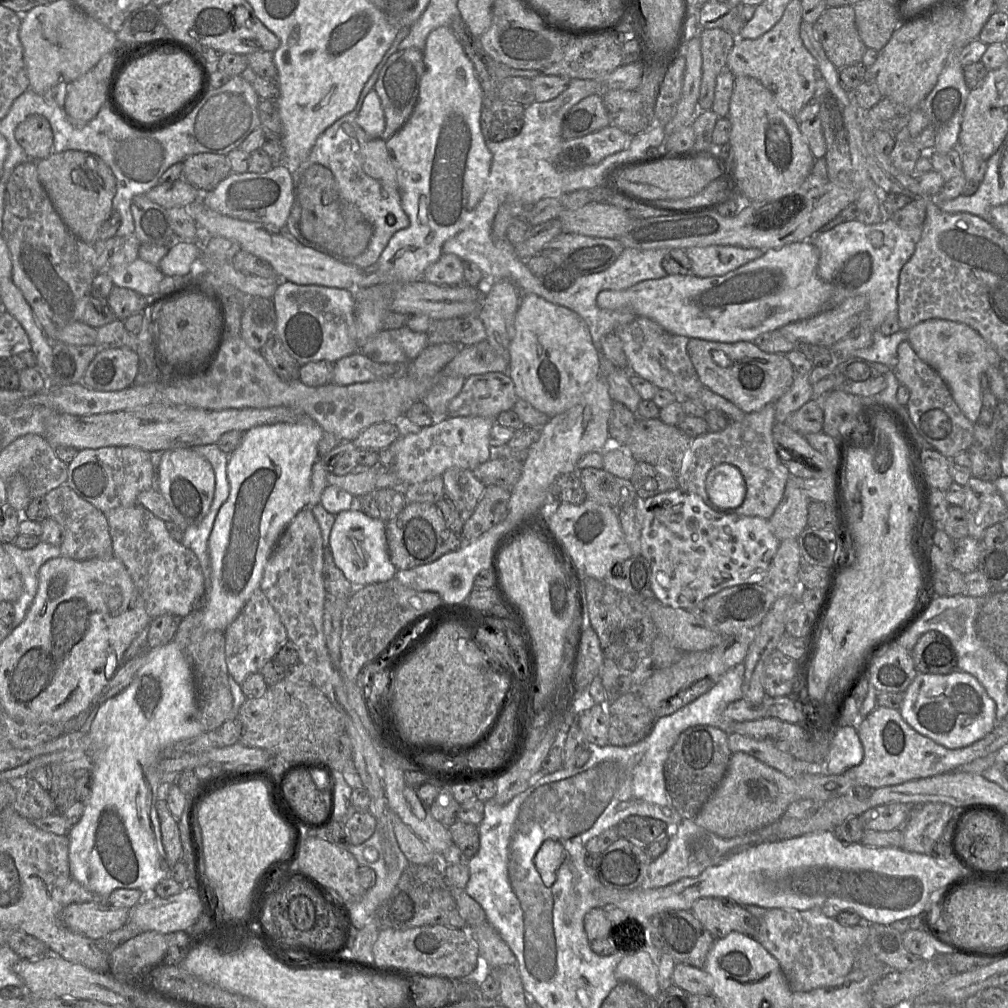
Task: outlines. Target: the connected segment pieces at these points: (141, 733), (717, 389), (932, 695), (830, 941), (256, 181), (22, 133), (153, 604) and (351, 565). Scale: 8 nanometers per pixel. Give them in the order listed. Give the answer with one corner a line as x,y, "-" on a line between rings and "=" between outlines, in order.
174,640
146,650
146,662
138,670
131,684
98,709
89,731
92,791
86,801
80,801
85,804
83,815
68,833
71,873
98,898
106,900
110,893
118,888
138,889
144,895
155,895
156,885
169,877
170,867
155,807
160,785
157,763
164,748
201,733
203,725
199,721
192,668
184,649
=
689,338
687,352
703,386
746,414
775,403
793,383
795,369
787,357
764,352
753,342
723,343
=
963,671
946,675
917,674
904,692
899,712
919,734
949,749
969,746
996,726
995,702
973,675
=
773,908
768,909
765,915
759,919
760,920
760,931
757,936
757,941
759,941
763,947
769,951
780,963
781,969
792,989
793,992
808,992
816,988
824,988
824,987
837,987
842,985
845,982
848,974
850,973
857,951
863,945
866,945
866,940
869,934
869,927
866,924
872,923
859,923
855,926
844,926
837,922
835,918
826,917
824,914
817,910
797,910
797,909
790,909
790,908
=
275,164
264,173
230,173
212,190
201,192
203,202
211,210
239,220
260,222
284,228
293,202
293,180
289,168
285,164
=
31,114
21,121
15,129
15,138
33,161
53,153
53,130
49,120
41,114
=
141,505
114,508
105,516
114,556
127,568
152,619
163,614
183,618
202,606
206,589
199,560
191,549
172,538
164,521
=
359,507
341,511
331,529
329,547
335,565
354,587
388,581
395,577
397,568
390,560
386,535
386,522
365,514

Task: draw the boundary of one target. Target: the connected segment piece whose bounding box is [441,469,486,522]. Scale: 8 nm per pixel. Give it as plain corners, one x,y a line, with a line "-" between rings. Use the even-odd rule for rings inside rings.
449,469
441,477
445,495
453,500
460,517
465,522
472,515
486,487
471,470

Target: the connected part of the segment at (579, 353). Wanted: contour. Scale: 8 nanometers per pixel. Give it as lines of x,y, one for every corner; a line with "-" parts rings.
521,294
514,321
515,333
509,346
508,375
518,399
530,403
550,417
579,403
591,384
600,376
598,351
583,319
574,311
546,301
535,294

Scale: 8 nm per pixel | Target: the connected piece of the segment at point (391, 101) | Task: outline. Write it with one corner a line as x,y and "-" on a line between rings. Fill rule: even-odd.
417,48
397,50
389,56
382,67
373,90
378,94
385,117
385,127
380,137
387,140
410,118
417,104
421,77
425,66
423,53

